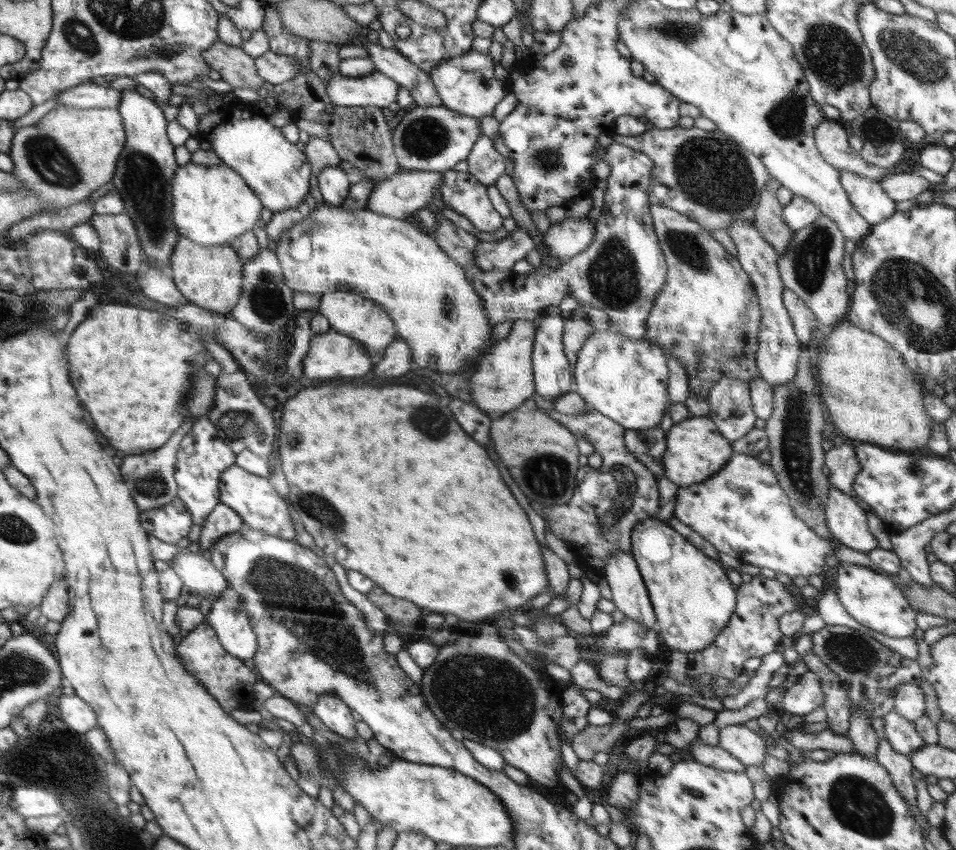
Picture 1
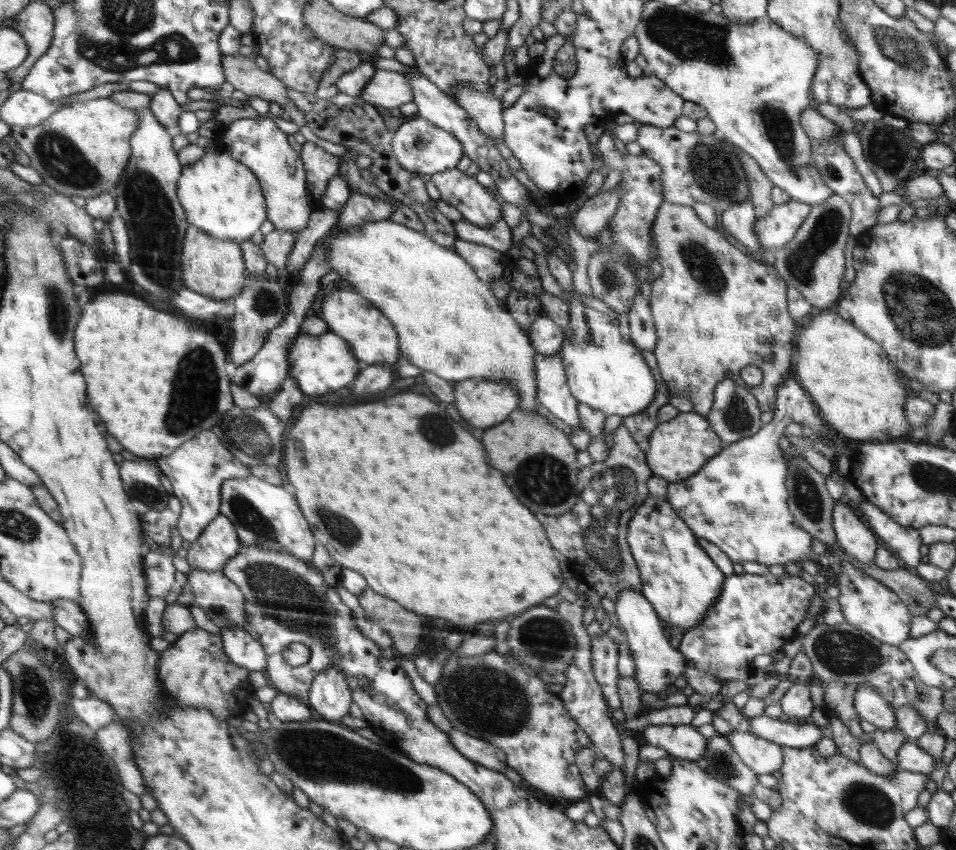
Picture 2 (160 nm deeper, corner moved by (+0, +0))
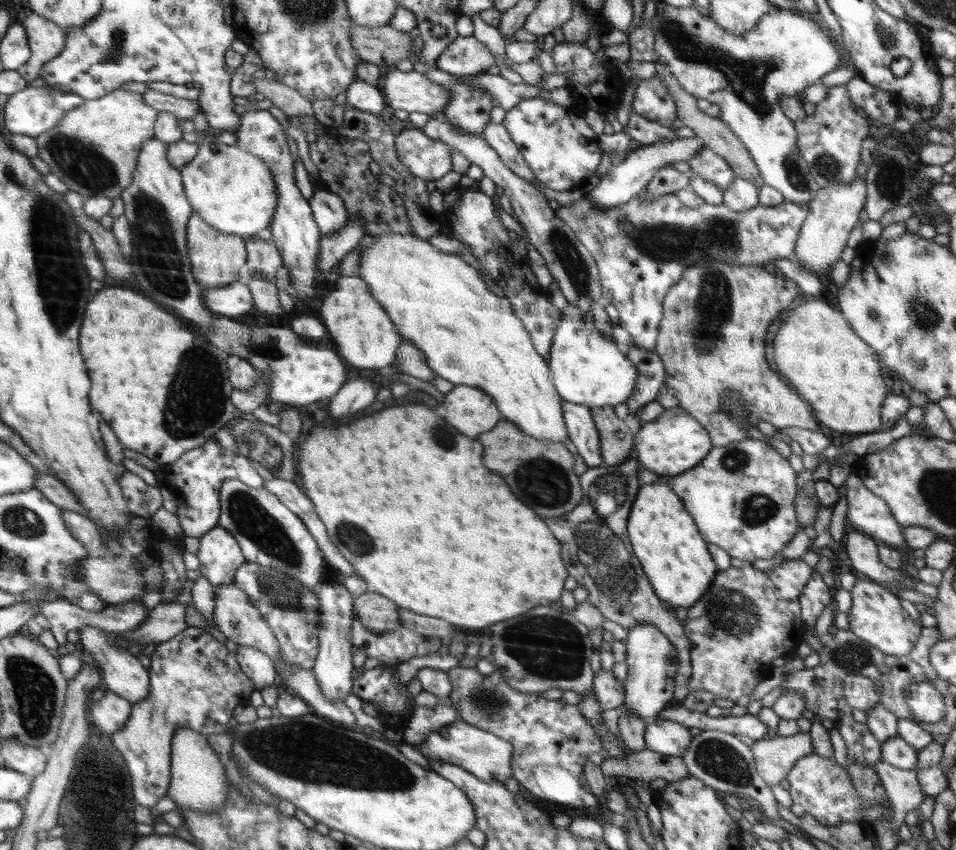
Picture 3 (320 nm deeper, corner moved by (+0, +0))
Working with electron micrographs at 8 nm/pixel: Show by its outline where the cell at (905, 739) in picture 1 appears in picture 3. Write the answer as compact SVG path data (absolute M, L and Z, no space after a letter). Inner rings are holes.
M850 674L844 678L844 697L852 710L860 710L866 714L868 710L874 710L881 703L871 680L856 674Z

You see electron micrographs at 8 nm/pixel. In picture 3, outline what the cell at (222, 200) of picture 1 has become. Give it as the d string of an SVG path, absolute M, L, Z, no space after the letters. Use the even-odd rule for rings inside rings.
M212 138L199 145L196 156L180 171L193 212L218 232L249 236L273 223L277 209L274 176L269 166L254 153Z

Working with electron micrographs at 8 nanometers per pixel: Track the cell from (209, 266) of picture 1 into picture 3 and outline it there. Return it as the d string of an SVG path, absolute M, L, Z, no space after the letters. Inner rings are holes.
M193 214L188 224L188 248L190 268L197 278L199 285L204 289L215 289L229 285L238 280L238 270L246 262L246 250L244 238L240 235L224 234L218 232L214 226L206 224L200 216Z

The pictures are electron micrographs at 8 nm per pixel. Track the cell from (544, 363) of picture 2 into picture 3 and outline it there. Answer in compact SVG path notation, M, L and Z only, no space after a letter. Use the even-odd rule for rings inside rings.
M561 399L563 417L572 444L578 449L578 454L582 456L588 469L600 467L603 464L603 456L599 432L592 418L591 408Z

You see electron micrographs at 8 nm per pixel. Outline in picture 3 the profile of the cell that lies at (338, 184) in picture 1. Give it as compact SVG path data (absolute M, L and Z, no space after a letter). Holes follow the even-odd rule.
M324 189L315 190L310 205L313 206L314 221L320 226L321 237L344 229L349 213L346 212L346 205L342 203L340 197Z

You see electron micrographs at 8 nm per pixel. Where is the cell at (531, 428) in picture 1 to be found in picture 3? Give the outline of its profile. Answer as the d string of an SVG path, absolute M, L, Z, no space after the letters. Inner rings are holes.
M505 419L476 439L484 449L484 466L502 474L514 496L518 496L518 500L522 500L528 508L534 508L540 518L562 517L582 500L579 476L574 472L573 454L564 443L536 440Z

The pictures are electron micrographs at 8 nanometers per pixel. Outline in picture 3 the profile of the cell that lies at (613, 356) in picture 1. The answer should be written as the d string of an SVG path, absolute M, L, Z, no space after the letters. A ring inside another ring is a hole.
M569 304L562 314L547 360L557 393L568 402L588 408L614 407L629 399L637 370L627 359L624 348L596 329L590 311L582 312L578 306Z

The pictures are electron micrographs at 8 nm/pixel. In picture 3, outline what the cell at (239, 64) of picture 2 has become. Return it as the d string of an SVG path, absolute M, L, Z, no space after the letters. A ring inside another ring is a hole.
M252 75L252 79L257 92L264 94L265 98L271 100L286 116L315 117L312 101L302 96L297 89L282 84L276 78L270 81L267 78L255 79Z

